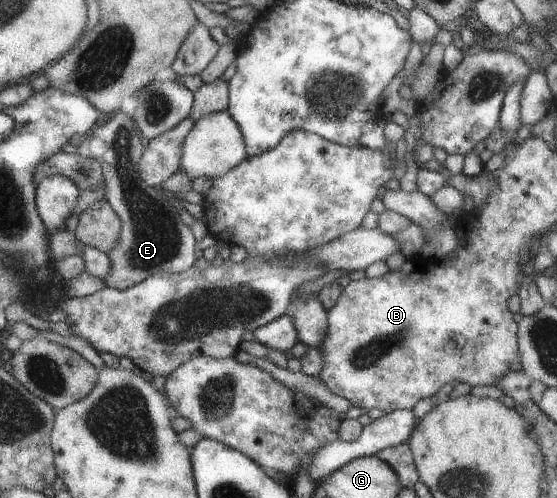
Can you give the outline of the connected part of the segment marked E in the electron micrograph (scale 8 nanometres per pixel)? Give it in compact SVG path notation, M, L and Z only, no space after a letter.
M123 110L107 117L103 123L93 128L86 139L78 146L77 153L81 156L98 160L104 168L106 190L105 198L109 204L120 214L123 226L120 241L117 246L108 252L112 260L111 270L104 278L105 286L119 290L125 290L144 281L146 278L160 272L180 273L191 268L197 262L197 240L193 234L193 228L187 226L181 220L181 214L175 210L168 194L162 192L158 187L149 186L144 182L140 174L139 162L145 152L146 146L141 142L141 131L134 121L134 114L127 114Z

